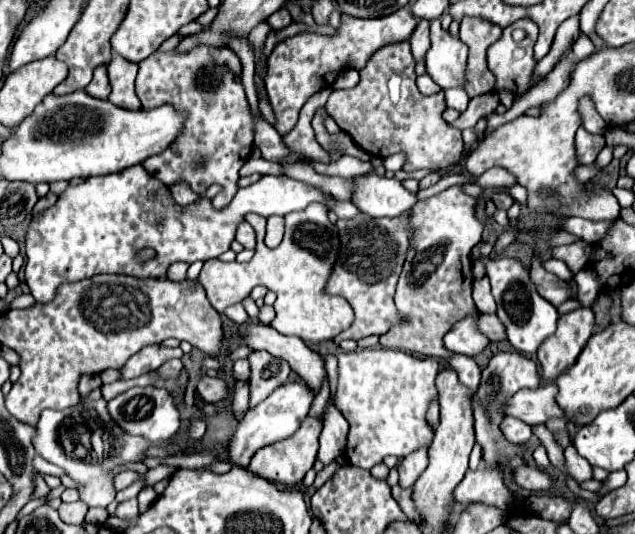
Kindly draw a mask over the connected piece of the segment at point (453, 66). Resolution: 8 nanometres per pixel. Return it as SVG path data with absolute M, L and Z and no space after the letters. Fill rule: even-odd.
M431 20L431 48L425 56L427 74L441 88L463 88L467 84L467 46L443 32L441 20Z

